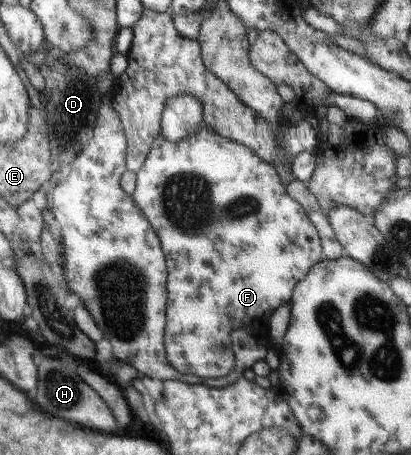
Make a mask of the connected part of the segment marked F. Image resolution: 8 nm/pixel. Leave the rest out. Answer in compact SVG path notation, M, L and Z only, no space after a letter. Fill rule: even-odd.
M203 121L194 135L185 136L178 143L172 143L159 134L154 146L150 146L150 149L144 165L137 173L137 182L132 196L137 206L144 212L146 219L154 223L154 231L158 231L160 235L161 247L166 247L166 255L170 255L170 327L165 327L165 347L170 347L169 362L174 363L173 366L178 368L178 371L198 375L198 377L224 377L236 366L232 332L254 319L270 318L274 310L291 301L297 283L301 282L318 262L326 258L324 248L321 246L321 236L316 225L309 219L308 212L289 194L286 185L281 182L281 176L277 174L277 168L273 164L266 163L245 144L214 133L213 129L207 127Z

